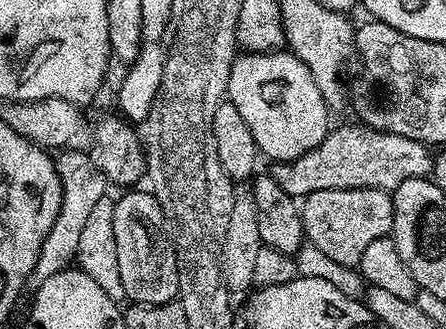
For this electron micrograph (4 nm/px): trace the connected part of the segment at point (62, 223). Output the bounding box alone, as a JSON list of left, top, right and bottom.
[27,149,107,289]

